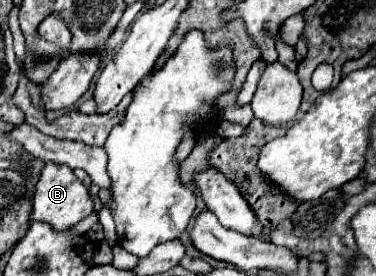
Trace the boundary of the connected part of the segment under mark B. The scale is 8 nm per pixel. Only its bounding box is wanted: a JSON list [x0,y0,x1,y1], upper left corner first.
[32,164,92,230]

